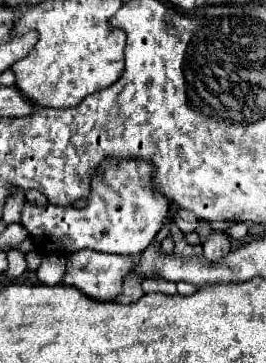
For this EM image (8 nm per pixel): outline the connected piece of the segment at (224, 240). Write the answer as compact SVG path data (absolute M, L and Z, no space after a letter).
M214 230L214 234L202 246L204 246L204 260L210 260L212 264L218 264L218 260L226 256L226 252L230 252L228 236L224 236L218 230Z

